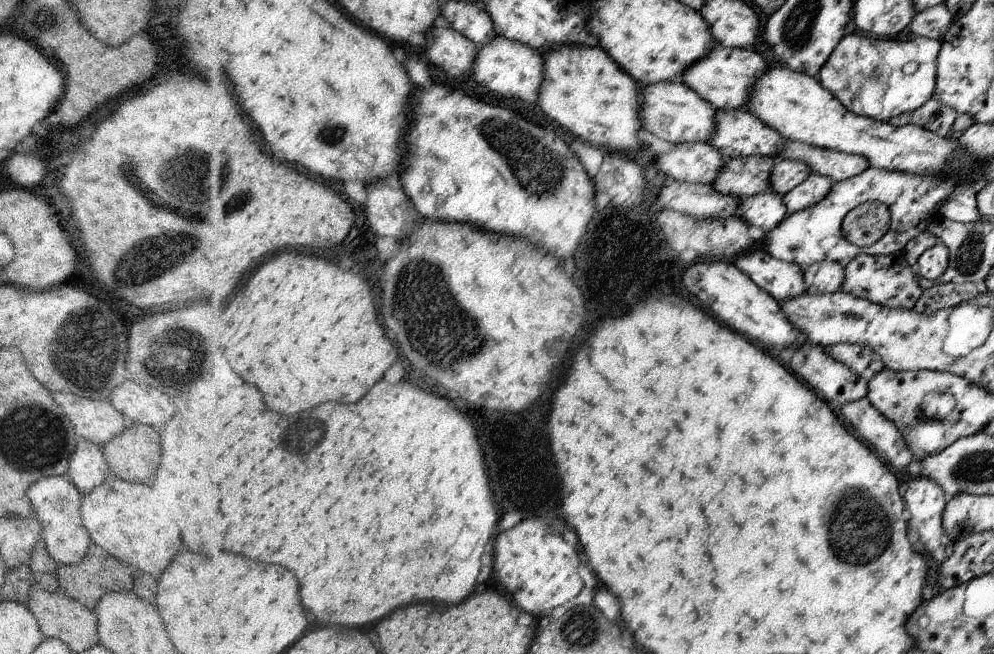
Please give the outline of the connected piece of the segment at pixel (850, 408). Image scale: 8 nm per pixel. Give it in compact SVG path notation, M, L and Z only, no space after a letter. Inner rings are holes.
M867 397L854 402L846 402L838 406L846 424L852 424L852 430L872 448L877 450L878 456L892 468L904 468L912 460L913 451L905 442L905 435L891 420L888 420L879 410L876 410Z

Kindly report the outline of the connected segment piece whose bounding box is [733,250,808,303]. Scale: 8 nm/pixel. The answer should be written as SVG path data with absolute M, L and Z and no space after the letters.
M766 250L743 253L733 263L779 303L808 292L805 283L806 267L774 258Z

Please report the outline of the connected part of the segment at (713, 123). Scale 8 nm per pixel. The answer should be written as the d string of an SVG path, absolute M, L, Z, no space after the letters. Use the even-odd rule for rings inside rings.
M663 81L658 85L646 85L643 90L643 110L639 117L643 129L666 142L709 143L717 126L717 112L706 99L702 99L692 87L678 81Z

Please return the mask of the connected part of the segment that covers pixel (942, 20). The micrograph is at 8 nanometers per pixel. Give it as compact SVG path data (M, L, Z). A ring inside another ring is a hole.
M939 3L937 6L917 12L910 29L918 37L942 40L954 24L945 4Z

